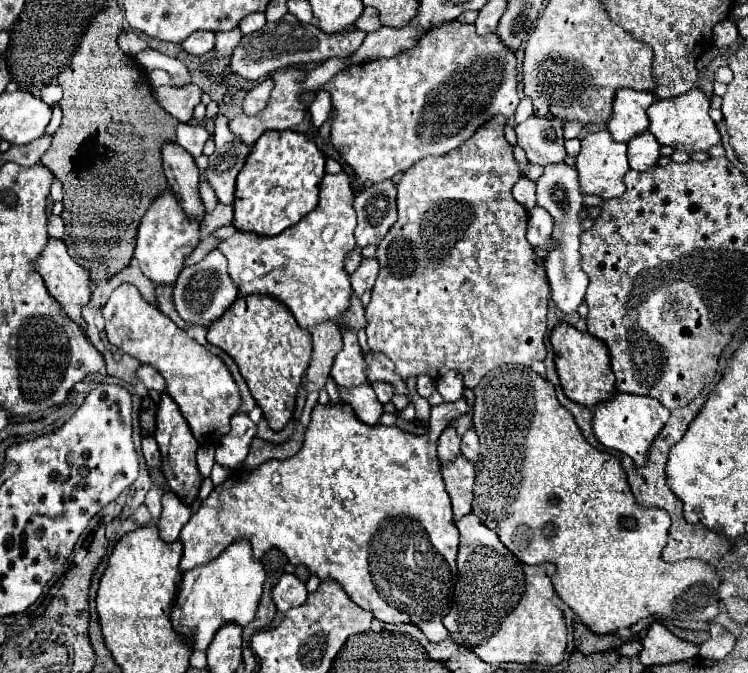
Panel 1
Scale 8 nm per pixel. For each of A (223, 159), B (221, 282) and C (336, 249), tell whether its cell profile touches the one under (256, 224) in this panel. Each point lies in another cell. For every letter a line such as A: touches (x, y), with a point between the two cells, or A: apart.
A: touches (237, 174)
B: apart
C: touches (289, 226)

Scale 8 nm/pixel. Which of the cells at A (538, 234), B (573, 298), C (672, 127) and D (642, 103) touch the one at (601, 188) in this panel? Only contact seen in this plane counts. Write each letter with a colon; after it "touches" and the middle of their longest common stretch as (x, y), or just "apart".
A: apart
B: touches (579, 182)
C: apart
D: touches (614, 138)

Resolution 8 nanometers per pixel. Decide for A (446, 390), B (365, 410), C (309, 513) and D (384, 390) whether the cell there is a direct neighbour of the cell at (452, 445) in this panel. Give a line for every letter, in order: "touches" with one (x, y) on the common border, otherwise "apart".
A: apart
B: apart
C: touches (437, 446)
D: apart

